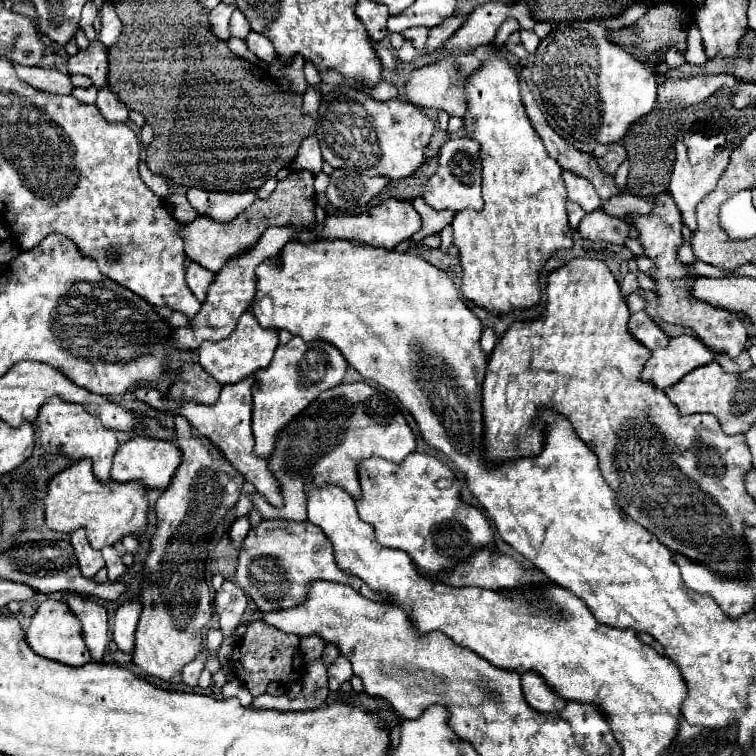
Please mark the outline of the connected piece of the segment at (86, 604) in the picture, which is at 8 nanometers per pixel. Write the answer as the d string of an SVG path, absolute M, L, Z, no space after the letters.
M66 593L64 599L68 609L82 621L82 637L94 661L102 661L104 651L108 647L108 613L106 607L92 601L86 595Z

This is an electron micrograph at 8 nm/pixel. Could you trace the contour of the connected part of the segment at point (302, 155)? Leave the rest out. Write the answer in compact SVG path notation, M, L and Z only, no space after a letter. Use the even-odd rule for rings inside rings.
M310 135L308 139L302 141L300 145L300 151L294 159L294 163L290 165L291 171L308 170L314 175L322 171L322 165L324 163L322 155L320 155L320 145L318 145L318 139L314 135Z

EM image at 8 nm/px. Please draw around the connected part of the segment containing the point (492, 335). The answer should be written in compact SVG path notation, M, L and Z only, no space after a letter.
M486 327L484 333L482 333L482 341L480 341L480 345L482 345L486 357L492 353L492 349L494 349L494 345L496 345L496 339L498 339L496 331L494 331L492 327Z

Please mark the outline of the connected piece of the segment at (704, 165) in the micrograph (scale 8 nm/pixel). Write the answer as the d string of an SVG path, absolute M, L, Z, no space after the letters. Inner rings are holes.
M678 143L668 191L672 193L688 229L696 229L696 205L716 187L718 177L728 165L728 157L730 149L722 149L712 161L692 163L692 159L686 155L686 147Z

